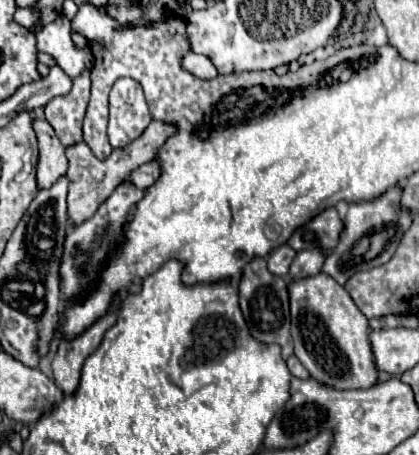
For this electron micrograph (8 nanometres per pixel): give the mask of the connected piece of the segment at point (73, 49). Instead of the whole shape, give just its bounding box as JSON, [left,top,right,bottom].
[37,16,93,78]

